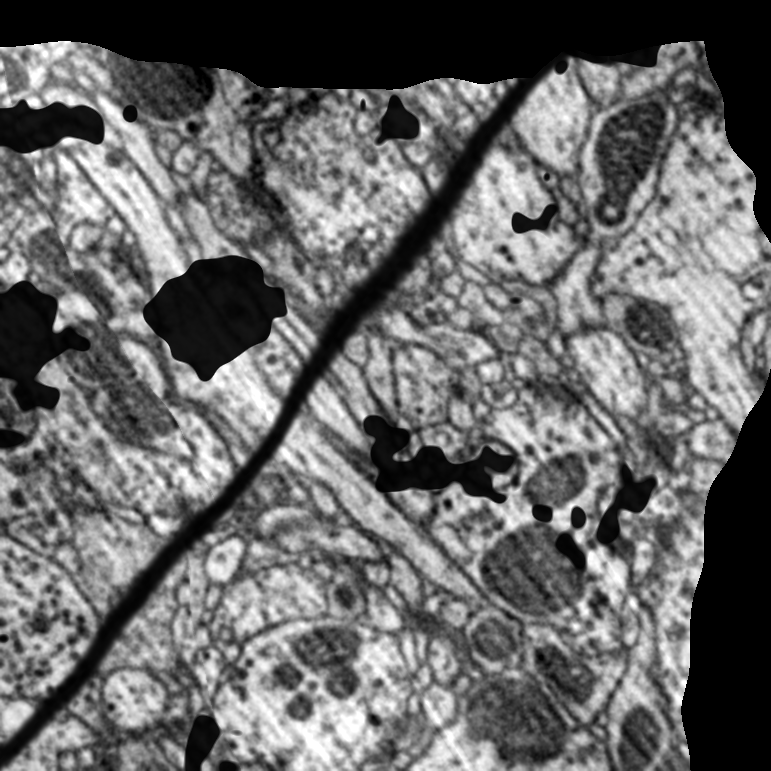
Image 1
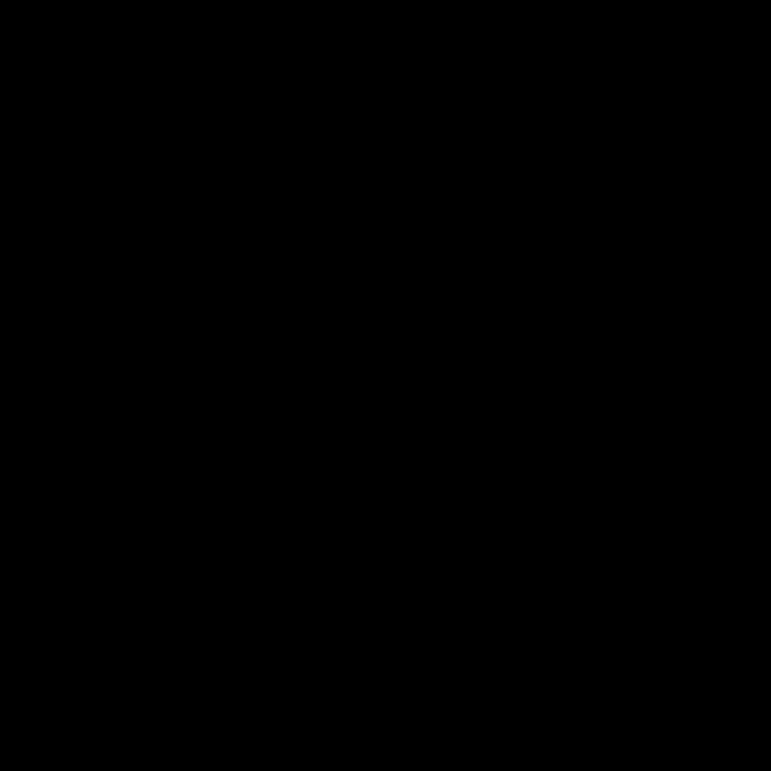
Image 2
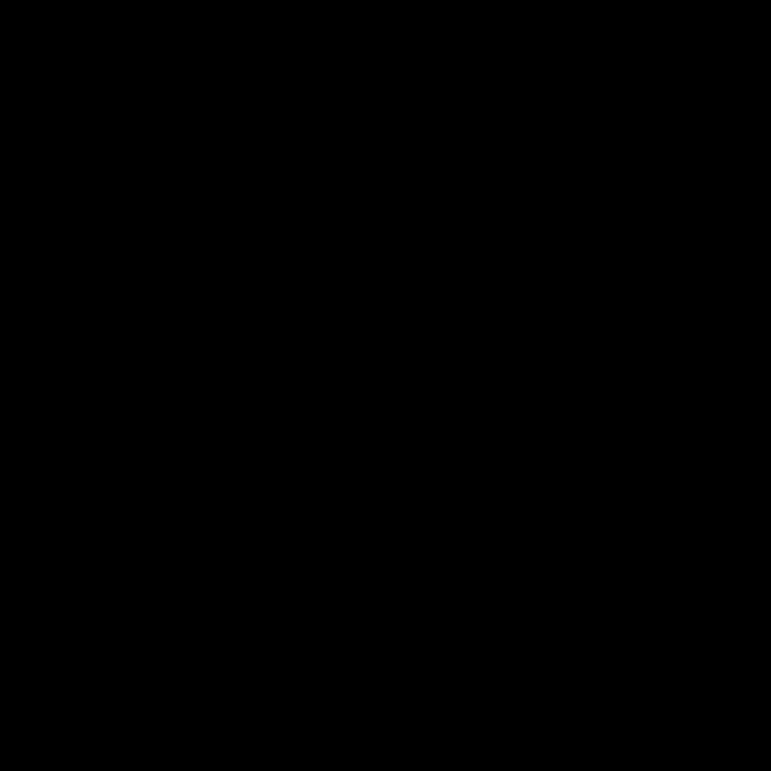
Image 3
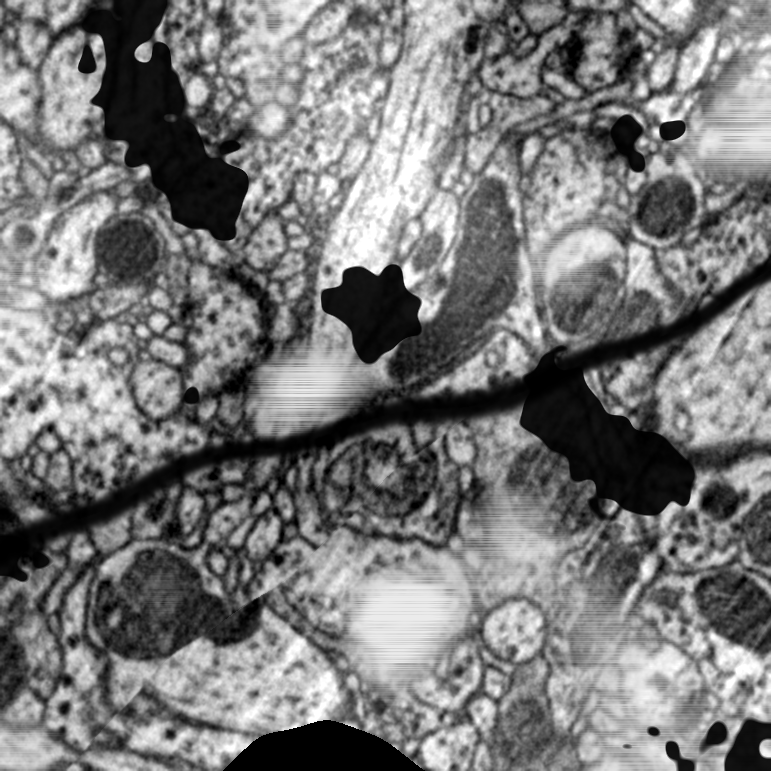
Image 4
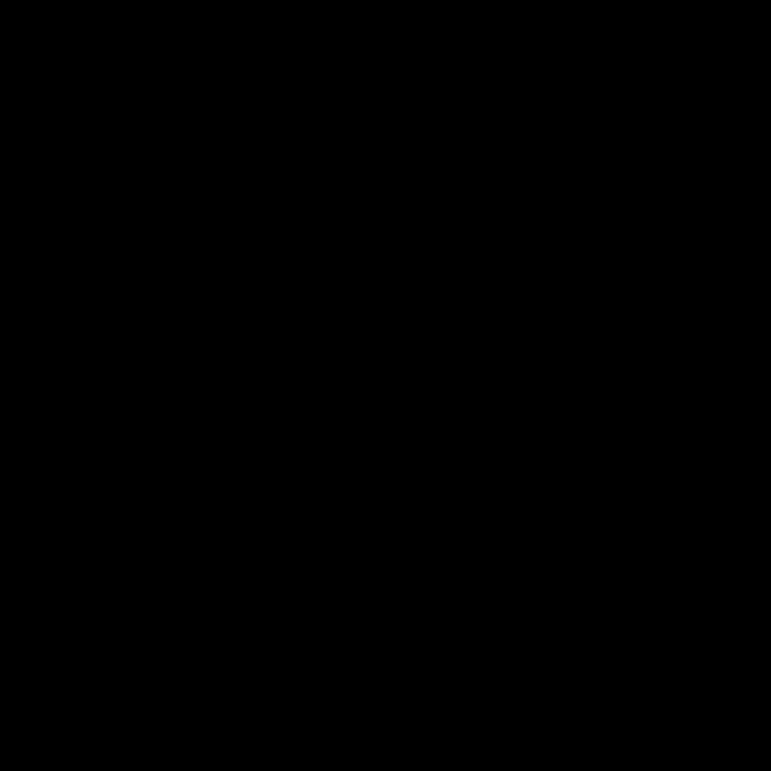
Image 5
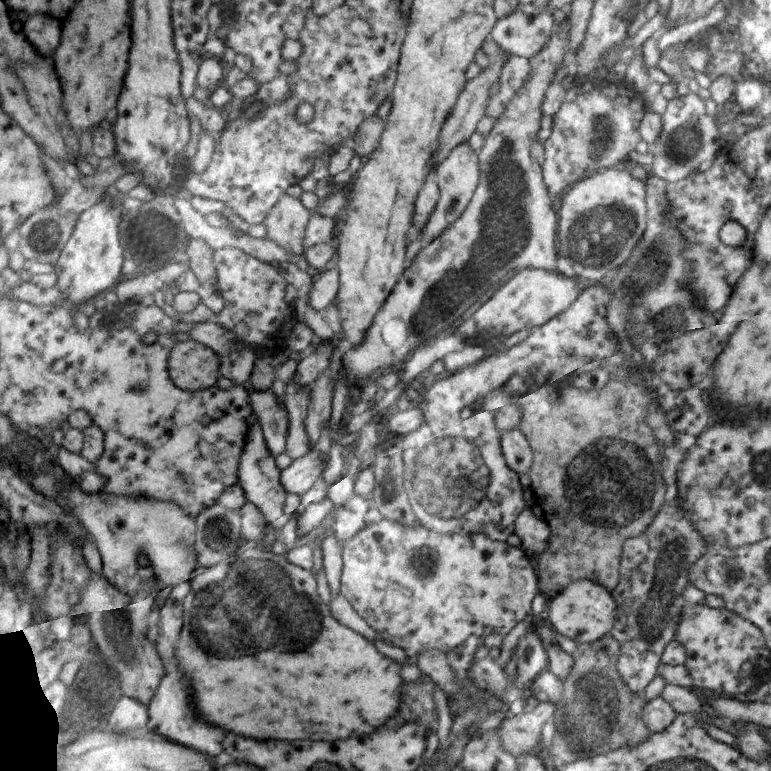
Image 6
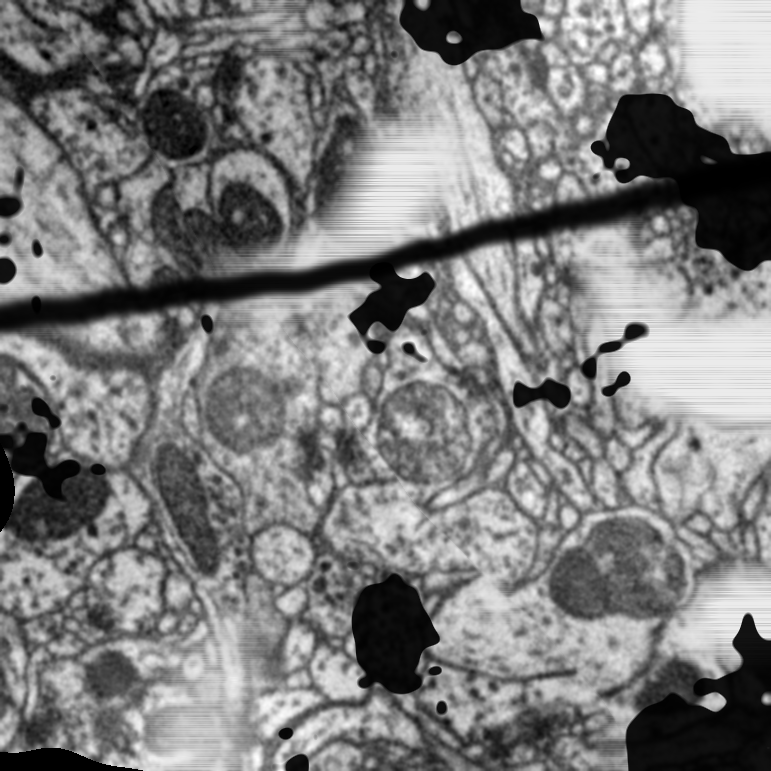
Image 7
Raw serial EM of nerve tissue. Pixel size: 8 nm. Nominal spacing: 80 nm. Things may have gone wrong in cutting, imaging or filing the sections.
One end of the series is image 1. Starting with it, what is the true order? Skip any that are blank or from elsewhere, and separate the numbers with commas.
1, 6, 4, 7

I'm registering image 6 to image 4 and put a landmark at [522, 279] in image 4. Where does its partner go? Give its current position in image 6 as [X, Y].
[542, 222]

